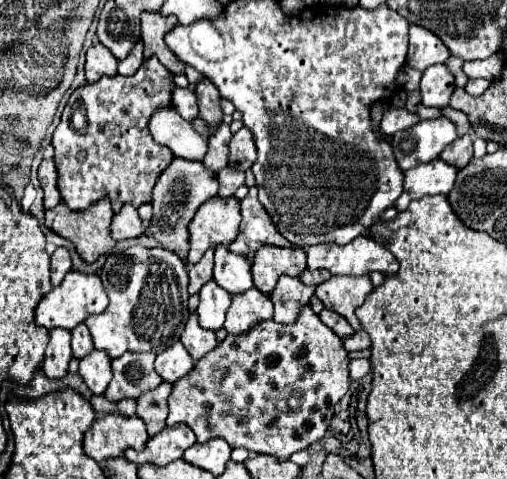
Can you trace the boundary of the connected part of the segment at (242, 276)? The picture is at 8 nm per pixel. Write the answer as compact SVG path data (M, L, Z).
M217 247L215 251L215 283L221 285L231 295L245 293L253 287L251 263L241 255L233 255L227 247Z

